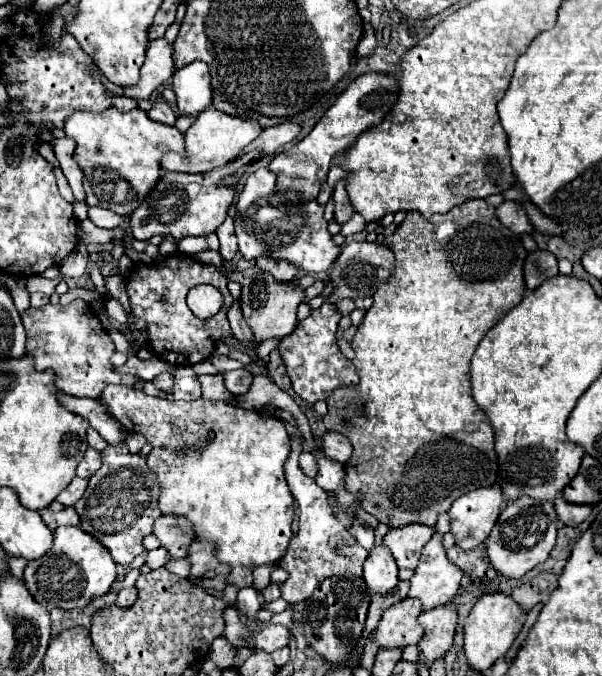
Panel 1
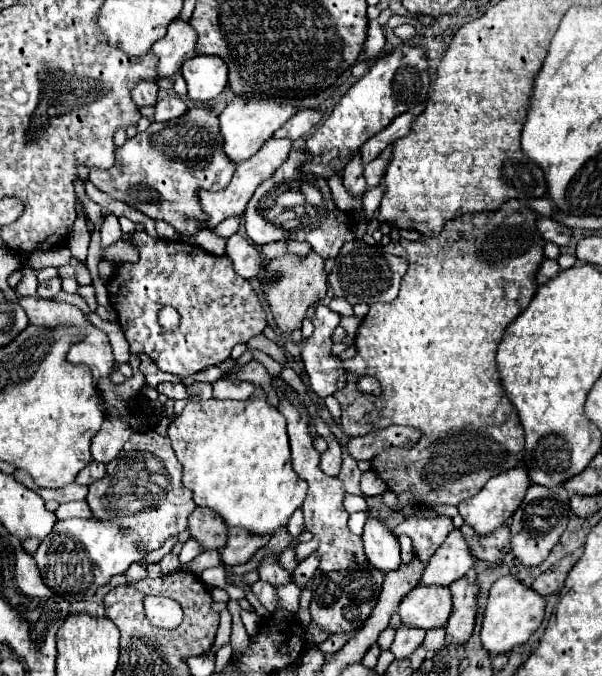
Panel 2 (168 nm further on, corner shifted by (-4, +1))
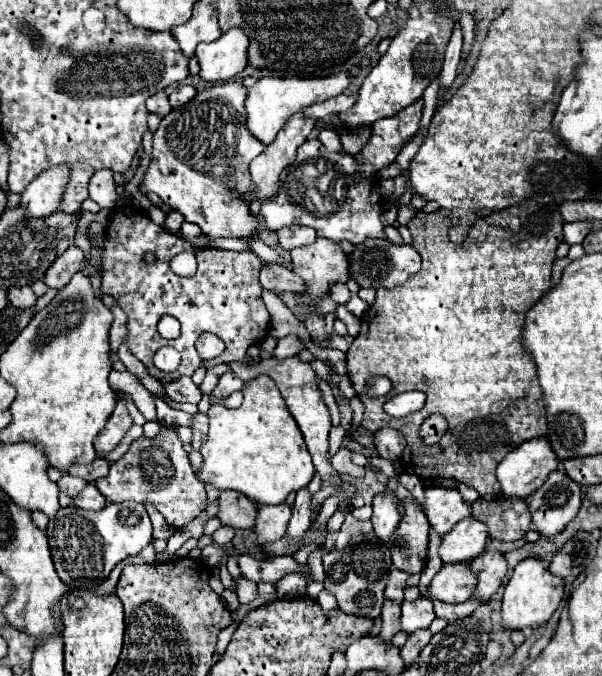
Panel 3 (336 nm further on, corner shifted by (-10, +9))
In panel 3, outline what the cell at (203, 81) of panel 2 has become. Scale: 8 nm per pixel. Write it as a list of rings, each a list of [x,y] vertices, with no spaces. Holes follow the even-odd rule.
[[[229,29],[213,43],[199,43],[199,77],[207,83],[225,83],[247,67],[249,39],[239,29]]]

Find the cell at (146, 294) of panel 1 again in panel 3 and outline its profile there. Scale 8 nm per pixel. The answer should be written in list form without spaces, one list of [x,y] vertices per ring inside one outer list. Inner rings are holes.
[[[125,205],[113,211],[113,217],[105,229],[105,253],[103,253],[103,277],[101,293],[111,295],[117,305],[127,313],[129,351],[149,369],[149,373],[161,383],[179,379],[181,375],[193,375],[197,367],[213,367],[217,363],[243,361],[249,345],[259,345],[267,337],[269,311],[261,299],[259,269],[261,261],[253,251],[225,251],[225,249],[195,249],[179,235],[155,225],[147,213],[135,205]],[[151,251],[157,255],[153,265],[143,263],[143,255]],[[183,251],[193,251],[197,257],[197,273],[193,277],[177,277],[169,269],[171,257]],[[163,315],[173,315],[181,323],[181,335],[177,339],[163,339],[157,333],[157,321]],[[203,333],[213,333],[225,343],[225,351],[209,361],[203,361],[195,351],[195,341]],[[163,345],[175,347],[181,353],[179,369],[165,373],[153,365],[153,355]]]

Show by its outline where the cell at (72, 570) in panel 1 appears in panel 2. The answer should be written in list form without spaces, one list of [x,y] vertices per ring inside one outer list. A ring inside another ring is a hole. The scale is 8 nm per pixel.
[[[65,519],[55,523],[53,531],[41,541],[33,557],[39,565],[43,581],[55,595],[67,601],[83,601],[113,575],[125,573],[133,561],[141,561],[149,555],[139,549],[139,541],[141,539],[135,531],[123,529],[109,519]]]

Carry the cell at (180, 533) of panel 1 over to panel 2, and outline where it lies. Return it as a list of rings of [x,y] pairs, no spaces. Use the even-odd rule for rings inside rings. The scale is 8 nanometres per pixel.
[[[197,507],[189,517],[189,531],[193,539],[201,541],[205,549],[221,549],[227,543],[227,523],[209,507]]]

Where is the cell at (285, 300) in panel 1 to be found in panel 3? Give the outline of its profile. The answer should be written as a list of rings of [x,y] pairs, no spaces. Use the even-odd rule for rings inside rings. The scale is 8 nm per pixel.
[[[315,239],[313,245],[291,249],[291,265],[293,265],[293,273],[297,273],[307,283],[307,291],[297,293],[297,301],[305,307],[311,307],[311,305],[317,307],[321,303],[321,299],[329,293],[331,285],[349,281],[347,255],[341,251],[341,247],[337,243],[327,241],[327,239]]]

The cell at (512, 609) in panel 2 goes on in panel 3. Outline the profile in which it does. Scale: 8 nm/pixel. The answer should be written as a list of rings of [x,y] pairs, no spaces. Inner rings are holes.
[[[523,559],[515,569],[511,579],[505,585],[501,601],[501,627],[507,631],[521,631],[525,627],[545,625],[553,611],[563,599],[563,579],[549,573],[549,569],[539,559]]]

